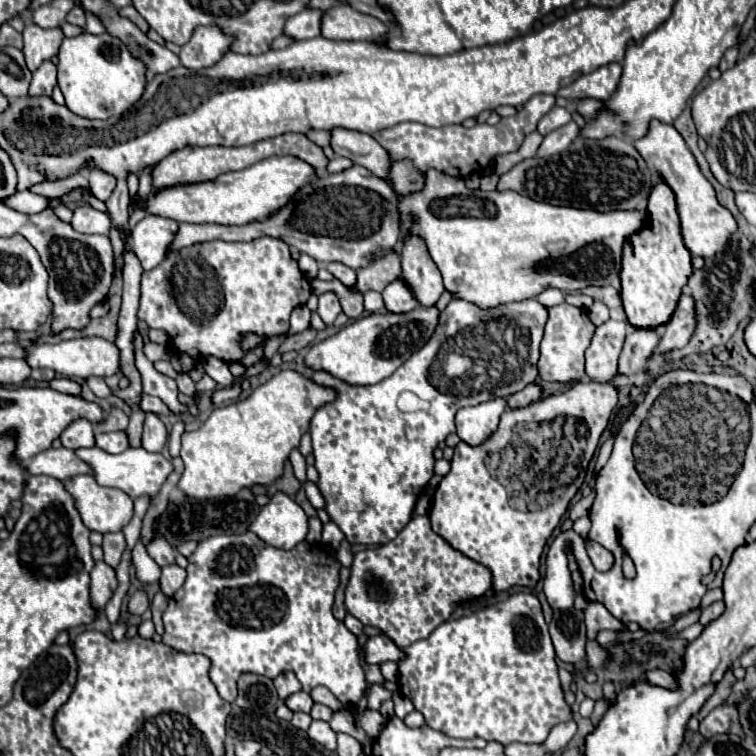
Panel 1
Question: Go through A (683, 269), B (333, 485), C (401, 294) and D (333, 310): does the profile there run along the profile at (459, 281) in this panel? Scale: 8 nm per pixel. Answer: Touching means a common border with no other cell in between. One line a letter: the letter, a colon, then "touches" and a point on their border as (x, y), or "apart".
A: touches (629, 236)
B: touches (490, 308)
C: apart
D: apart

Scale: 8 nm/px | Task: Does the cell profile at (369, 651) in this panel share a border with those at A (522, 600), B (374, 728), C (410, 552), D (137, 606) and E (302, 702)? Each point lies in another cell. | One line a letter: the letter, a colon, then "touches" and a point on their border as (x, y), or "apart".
A: touches (403, 655)
B: apart
C: touches (391, 640)
D: apart
E: apart

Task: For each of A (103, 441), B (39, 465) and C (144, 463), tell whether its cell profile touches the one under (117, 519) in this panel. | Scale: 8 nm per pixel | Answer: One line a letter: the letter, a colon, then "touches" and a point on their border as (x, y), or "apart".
A: apart
B: touches (77, 474)
C: touches (111, 487)

